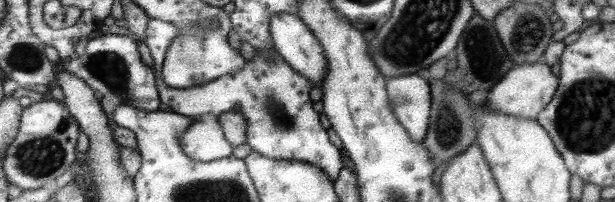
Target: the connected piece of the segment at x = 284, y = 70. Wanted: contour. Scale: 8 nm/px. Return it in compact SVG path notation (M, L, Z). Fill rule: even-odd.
M152 17L148 33L146 33L146 45L154 57L154 71L158 77L158 89L162 93L162 103L166 103L174 113L182 113L186 117L194 117L196 123L188 129L188 133L182 139L182 147L188 157L192 157L198 163L212 163L226 157L232 157L232 143L224 137L220 115L222 113L240 113L246 119L246 143L252 147L252 151L260 153L262 157L276 159L276 161L304 161L310 165L320 167L332 181L338 177L338 171L344 169L342 163L342 151L336 149L330 141L326 131L318 123L318 113L312 109L312 101L308 97L308 91L312 89L312 81L294 71L278 51L254 49L254 57L246 61L246 67L224 75L216 81L208 81L206 85L196 85L190 89L174 89L164 79L164 67L166 57L170 53L170 47L176 39L182 37L182 25L176 25L172 21L164 21L158 17Z

